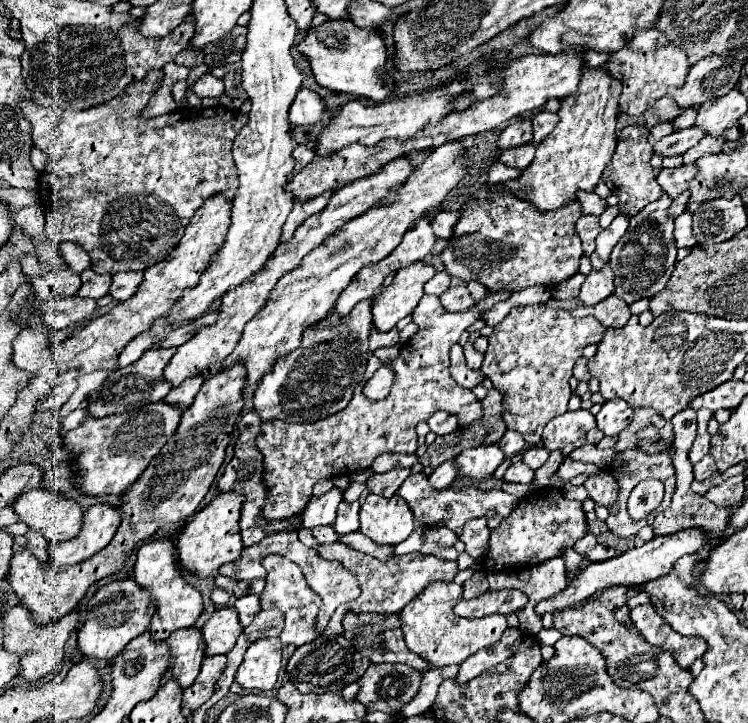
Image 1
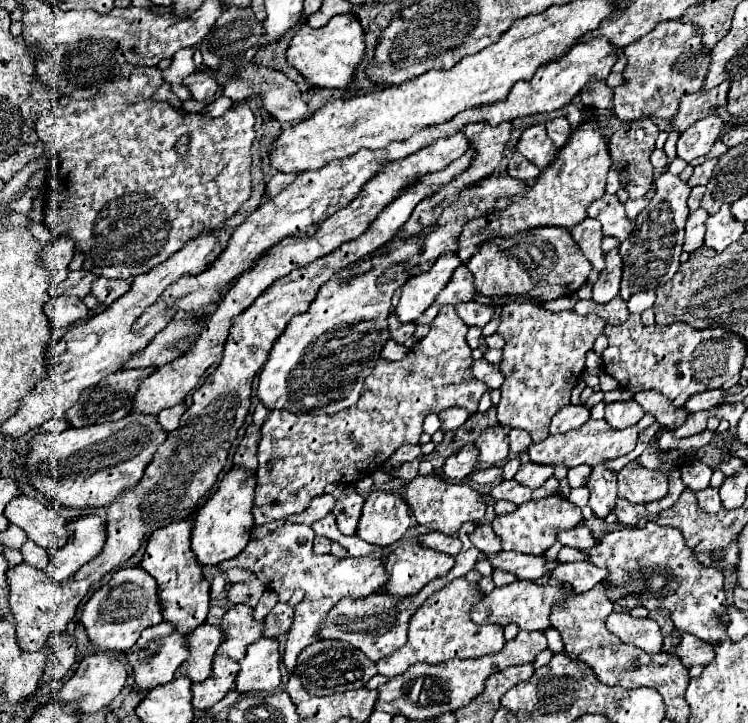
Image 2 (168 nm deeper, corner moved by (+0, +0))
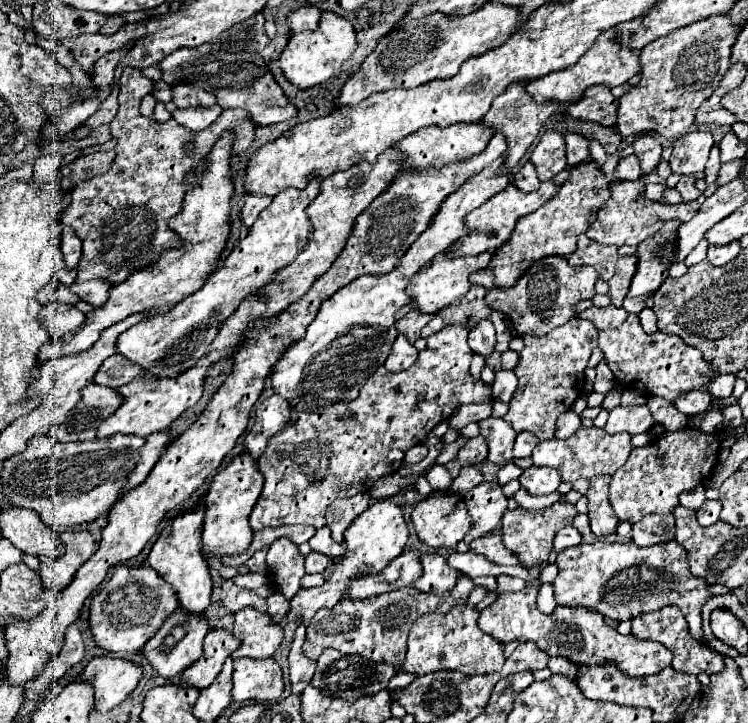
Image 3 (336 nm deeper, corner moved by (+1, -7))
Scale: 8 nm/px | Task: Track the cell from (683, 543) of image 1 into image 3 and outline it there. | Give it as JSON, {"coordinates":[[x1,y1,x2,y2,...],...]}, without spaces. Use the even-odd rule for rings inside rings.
{"coordinates":[[541,584,539,588,539,596,537,596,537,608,543,612,543,614,553,614,555,606,555,598,553,598,553,586,551,584]]}

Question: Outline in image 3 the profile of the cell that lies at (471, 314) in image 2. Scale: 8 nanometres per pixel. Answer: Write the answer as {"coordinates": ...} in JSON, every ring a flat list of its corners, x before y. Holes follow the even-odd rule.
{"coordinates":[[489,320,479,322,471,332,469,332,469,346,475,354,489,358,491,352,495,350,495,326]]}

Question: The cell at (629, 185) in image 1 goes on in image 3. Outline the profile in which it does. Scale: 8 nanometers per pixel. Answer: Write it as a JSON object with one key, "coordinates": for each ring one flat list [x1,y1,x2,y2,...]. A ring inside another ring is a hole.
{"coordinates":[[643,134,643,136,635,138,633,148,635,148,635,156,639,158,645,174,653,172,653,168,661,160,661,150,663,150,659,144,659,138,655,134]]}

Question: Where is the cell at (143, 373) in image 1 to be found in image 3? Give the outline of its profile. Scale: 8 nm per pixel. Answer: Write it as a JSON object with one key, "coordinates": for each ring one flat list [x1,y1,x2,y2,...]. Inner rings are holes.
{"coordinates":[[89,384,81,390,81,400,71,410,67,420,55,426,55,440,59,442,79,442,79,440,95,440,97,426,107,416,115,412,121,398,119,392,107,386]]}

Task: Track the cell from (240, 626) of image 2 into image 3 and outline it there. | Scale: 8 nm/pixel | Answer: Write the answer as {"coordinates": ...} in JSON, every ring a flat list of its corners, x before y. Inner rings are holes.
{"coordinates":[[243,608,235,614,233,634,241,640,233,658,271,658,283,642,283,628,271,622,269,614]]}

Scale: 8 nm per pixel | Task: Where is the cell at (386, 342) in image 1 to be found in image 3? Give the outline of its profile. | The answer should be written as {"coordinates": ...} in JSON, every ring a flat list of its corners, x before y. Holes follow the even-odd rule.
{"coordinates":[[413,306,407,316,403,316,401,320,397,320,397,330,403,332,403,334,407,334,407,338,411,342,415,342,421,336,421,328,425,324,429,324,431,320,433,320,433,314,423,314,423,312,419,312,417,306]]}

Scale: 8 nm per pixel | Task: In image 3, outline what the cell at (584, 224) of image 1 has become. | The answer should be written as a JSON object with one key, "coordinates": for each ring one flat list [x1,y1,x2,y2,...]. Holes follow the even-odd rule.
{"coordinates":[[585,234,579,236,579,246,575,254,567,258,571,266,593,266,603,280,609,280,615,274,615,262,619,260,615,246,601,246,589,240]]}

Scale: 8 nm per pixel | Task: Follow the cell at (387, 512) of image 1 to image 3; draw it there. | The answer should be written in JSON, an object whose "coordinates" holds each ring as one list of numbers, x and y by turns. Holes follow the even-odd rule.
{"coordinates":[[379,500,373,506,369,506,345,530,347,552,345,552,343,558,339,558,335,562,335,568,333,568,331,576,325,580,325,584,319,586,319,588,311,588,311,590,299,590,299,594,293,596,291,614,287,614,287,622,291,622,297,616,301,616,305,622,309,622,309,618,319,608,323,608,323,606,331,608,331,606,339,604,343,600,353,576,357,578,357,576,381,572,391,560,395,560,405,550,407,540,409,540,409,530,407,530,403,512,401,512,401,508,397,504,393,504,389,500]]}

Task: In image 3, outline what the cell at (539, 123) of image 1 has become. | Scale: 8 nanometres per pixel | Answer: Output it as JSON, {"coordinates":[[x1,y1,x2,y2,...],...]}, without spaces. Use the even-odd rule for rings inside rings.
{"coordinates":[[567,134,565,142,567,142,567,162,571,166,581,164,583,160,587,162,591,158,591,154,589,154,589,140,587,138,583,138,579,134]]}

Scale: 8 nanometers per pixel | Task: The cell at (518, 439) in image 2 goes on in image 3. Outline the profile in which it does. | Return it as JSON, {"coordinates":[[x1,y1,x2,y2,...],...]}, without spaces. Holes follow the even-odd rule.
{"coordinates":[[521,432,521,434,517,434,513,456,515,456,515,458,529,458,531,452,533,452,533,448,537,446,537,442,539,442,539,440,537,440,535,434,531,434,531,432]]}

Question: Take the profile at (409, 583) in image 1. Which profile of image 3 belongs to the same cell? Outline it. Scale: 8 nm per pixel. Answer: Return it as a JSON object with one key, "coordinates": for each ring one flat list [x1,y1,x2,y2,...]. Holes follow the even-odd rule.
{"coordinates":[[423,554,423,576,419,578,419,582,415,582,415,588,423,592,443,594,455,588,459,576,461,572,451,568,441,554]]}

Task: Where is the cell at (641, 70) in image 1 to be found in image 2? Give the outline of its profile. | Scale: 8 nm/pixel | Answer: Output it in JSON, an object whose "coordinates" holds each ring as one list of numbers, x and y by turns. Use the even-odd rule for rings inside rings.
{"coordinates":[[664,21,658,23,652,33,640,37,636,43,622,49,624,57,628,59,626,69,622,73,624,83,614,89,614,113,622,121,636,121,636,119,672,119,680,97,684,93,696,93,702,87,704,75,708,73,708,53,700,51,700,33,692,25,684,25,680,21]]}

